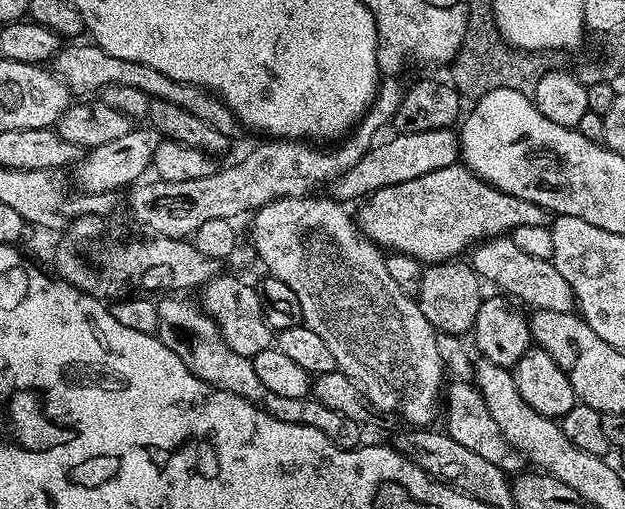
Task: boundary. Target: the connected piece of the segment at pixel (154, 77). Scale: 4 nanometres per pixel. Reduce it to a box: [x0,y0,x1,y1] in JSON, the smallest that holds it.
[51,43,243,139]

